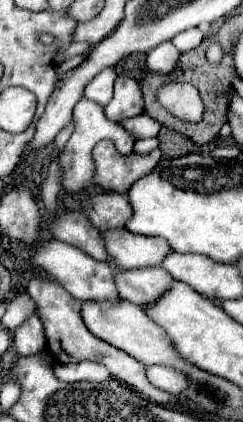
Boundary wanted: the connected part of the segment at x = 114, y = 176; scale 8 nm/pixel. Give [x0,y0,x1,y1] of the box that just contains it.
[93,145,161,193]

